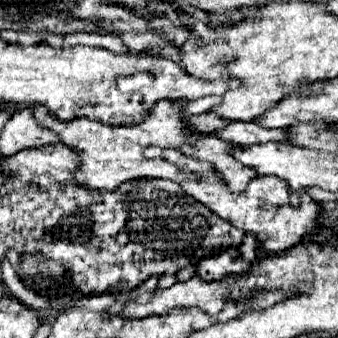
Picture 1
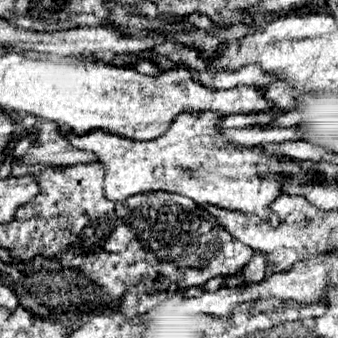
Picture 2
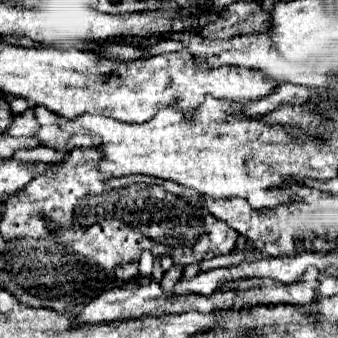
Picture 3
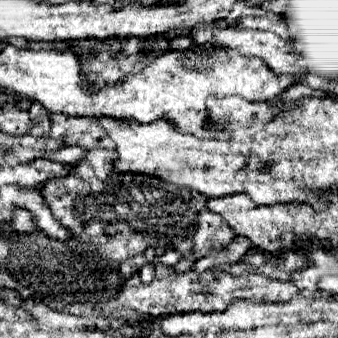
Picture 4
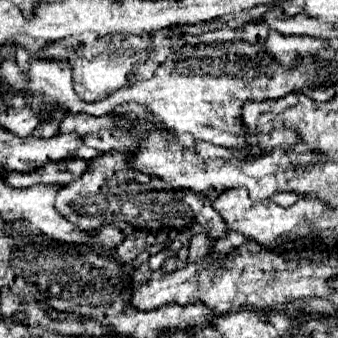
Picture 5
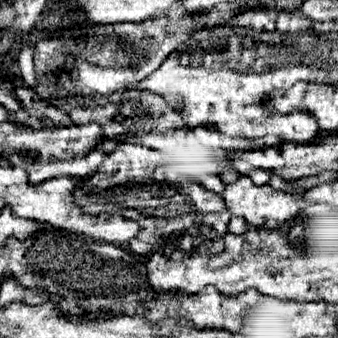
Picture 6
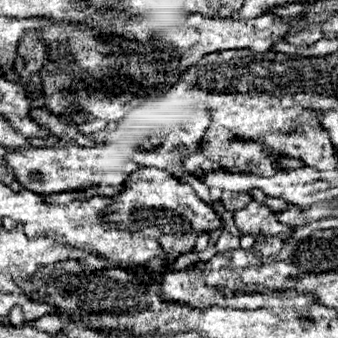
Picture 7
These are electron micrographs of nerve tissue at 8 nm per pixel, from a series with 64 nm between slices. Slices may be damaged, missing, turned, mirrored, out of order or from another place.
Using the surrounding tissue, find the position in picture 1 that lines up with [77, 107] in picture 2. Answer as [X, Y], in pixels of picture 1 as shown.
[63, 92]

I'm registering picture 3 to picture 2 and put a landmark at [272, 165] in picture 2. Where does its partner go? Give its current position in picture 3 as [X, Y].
[258, 149]

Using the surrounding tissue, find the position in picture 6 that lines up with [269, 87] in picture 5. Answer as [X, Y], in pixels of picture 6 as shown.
[273, 75]

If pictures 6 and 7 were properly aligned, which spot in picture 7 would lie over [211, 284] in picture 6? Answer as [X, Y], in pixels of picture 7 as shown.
[219, 306]

